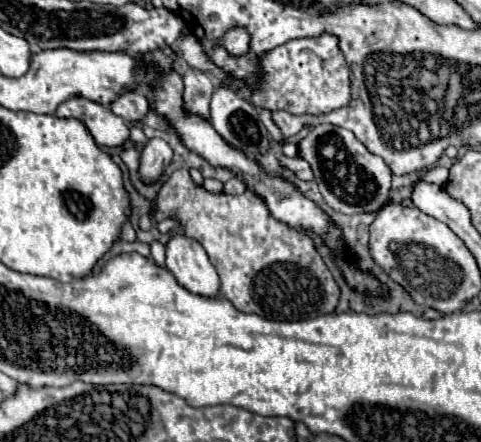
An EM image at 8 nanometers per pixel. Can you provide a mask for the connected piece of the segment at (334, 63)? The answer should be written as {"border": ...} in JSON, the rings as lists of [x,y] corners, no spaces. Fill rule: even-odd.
{"border":[[[323,33],[319,37],[295,39],[281,47],[275,47],[271,53],[261,57],[261,67],[267,75],[265,81],[261,81],[259,89],[253,89],[247,81],[239,79],[235,79],[233,85],[245,99],[249,99],[257,107],[269,111],[285,109],[293,115],[319,115],[345,107],[351,99],[349,69],[333,35]]]}

